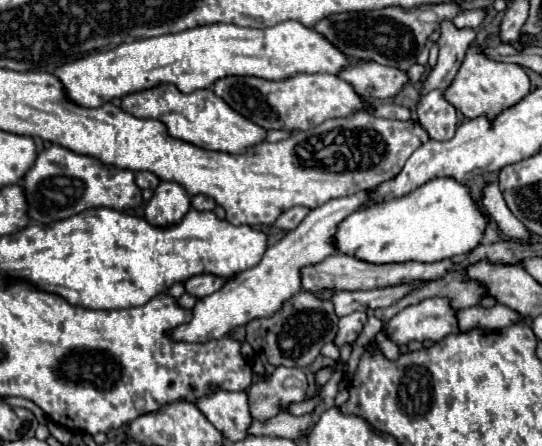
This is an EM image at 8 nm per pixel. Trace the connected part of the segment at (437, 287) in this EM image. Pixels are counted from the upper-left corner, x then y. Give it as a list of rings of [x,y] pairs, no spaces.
[[[448,276],[448,280],[440,280],[440,284],[422,284],[420,288],[408,292],[402,300],[394,302],[388,308],[374,310],[376,318],[382,322],[388,322],[392,316],[396,316],[400,310],[404,310],[410,304],[418,304],[426,298],[448,298],[452,310],[470,308],[480,302],[484,294],[484,288],[480,284],[472,284],[472,280],[464,280],[464,276]]]

